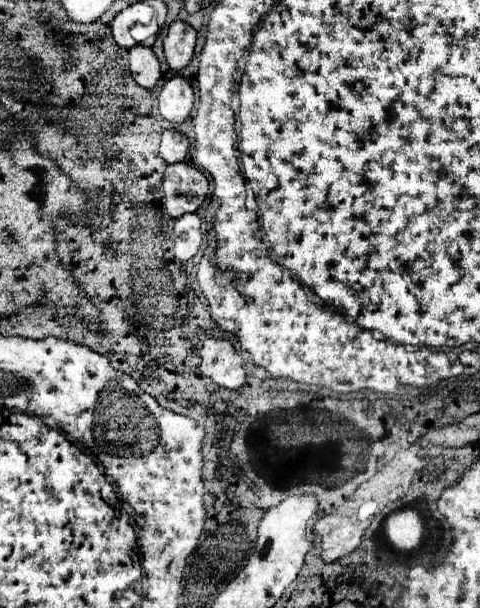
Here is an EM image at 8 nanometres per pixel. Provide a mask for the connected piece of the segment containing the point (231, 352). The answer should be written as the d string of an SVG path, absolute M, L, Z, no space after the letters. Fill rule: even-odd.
M207 339L199 351L201 373L213 383L229 390L238 390L245 385L243 359L235 347L225 339Z

